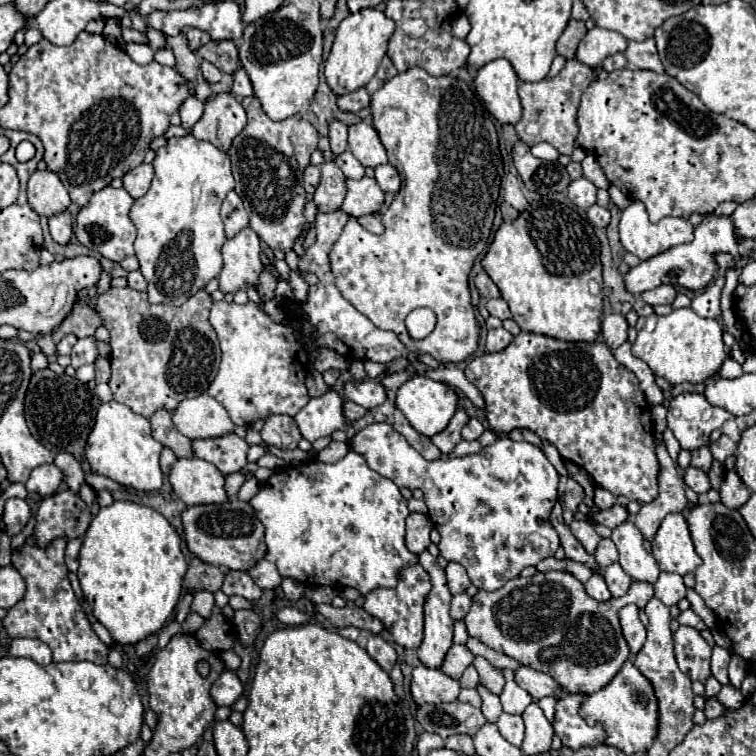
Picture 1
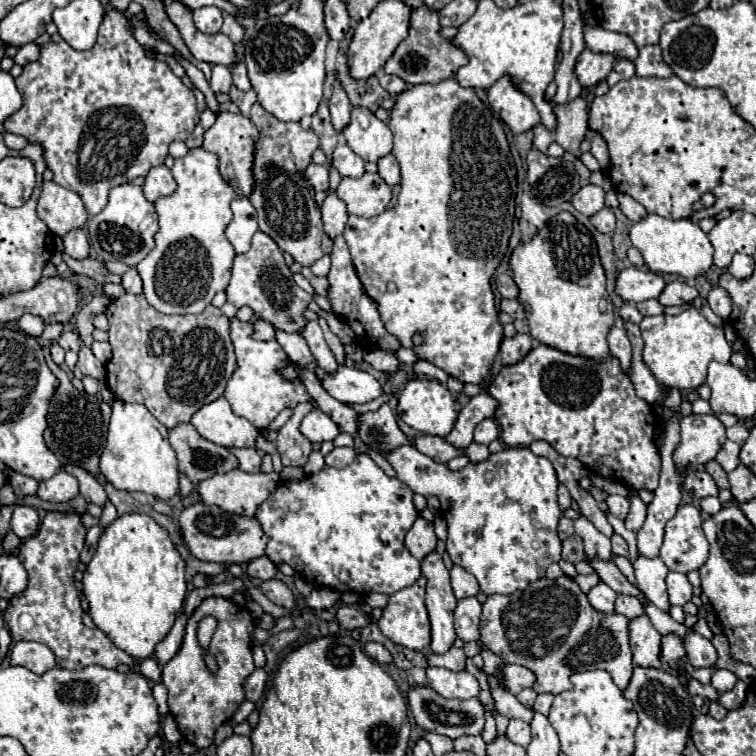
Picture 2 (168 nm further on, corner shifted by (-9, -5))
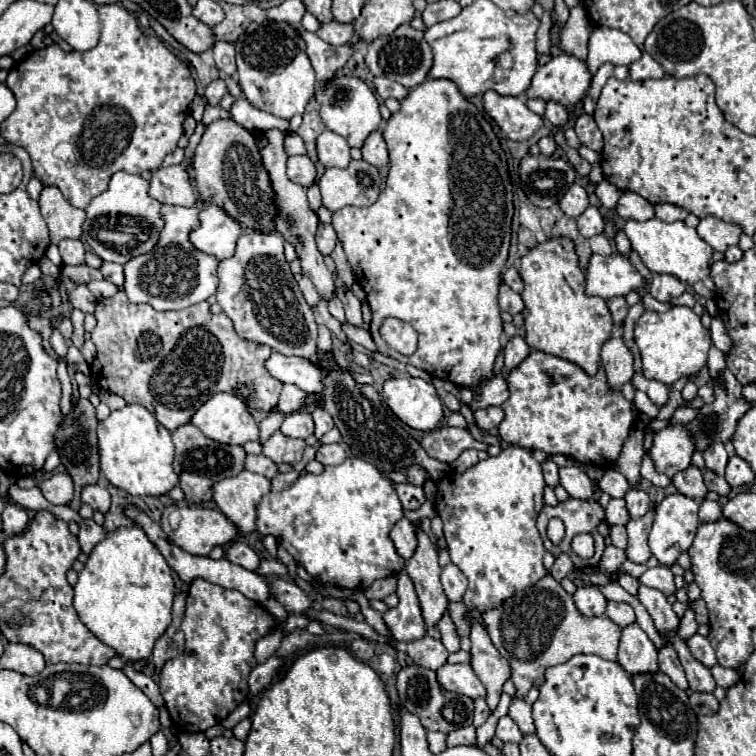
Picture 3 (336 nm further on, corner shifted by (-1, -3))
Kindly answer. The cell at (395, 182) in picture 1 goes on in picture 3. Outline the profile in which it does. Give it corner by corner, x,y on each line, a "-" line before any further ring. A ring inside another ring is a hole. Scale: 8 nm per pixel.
374,130
372,134
368,134
368,138
362,146
362,158
376,168
388,164
388,150
386,150
386,142
384,142
380,130

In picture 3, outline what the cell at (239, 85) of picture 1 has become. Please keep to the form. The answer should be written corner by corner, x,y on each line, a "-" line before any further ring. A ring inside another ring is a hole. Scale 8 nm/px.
216,40
214,46
212,46
212,52
214,52
216,68
218,68
222,74
232,76
232,74
236,72
236,62
234,62
234,44
232,44
232,42

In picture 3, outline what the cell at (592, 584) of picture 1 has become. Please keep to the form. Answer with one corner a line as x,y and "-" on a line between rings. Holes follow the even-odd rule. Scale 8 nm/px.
578,588
574,592
574,604
582,616
604,616
606,598
598,588

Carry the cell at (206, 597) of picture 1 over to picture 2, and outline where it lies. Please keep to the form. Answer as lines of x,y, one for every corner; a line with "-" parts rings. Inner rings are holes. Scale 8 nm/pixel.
280,580
262,582
262,584
260,584
260,590
268,596
268,600
272,600
272,602
278,604
278,606
284,606
284,608
288,608
288,610
292,610
292,608
296,606
296,600
294,600
290,588
288,588
284,582
280,582

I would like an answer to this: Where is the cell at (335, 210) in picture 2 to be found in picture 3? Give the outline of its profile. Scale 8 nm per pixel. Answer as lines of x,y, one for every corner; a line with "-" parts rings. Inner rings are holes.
320,224
318,230
316,230
316,246
318,246
318,250
324,256
332,254
334,244
336,244
336,232
334,232
332,224

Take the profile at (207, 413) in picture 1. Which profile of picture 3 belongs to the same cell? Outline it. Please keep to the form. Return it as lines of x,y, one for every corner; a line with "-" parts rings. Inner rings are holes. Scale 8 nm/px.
226,392
214,394
204,406
200,406
190,424
220,444
242,446
260,436
258,422
248,412
244,400

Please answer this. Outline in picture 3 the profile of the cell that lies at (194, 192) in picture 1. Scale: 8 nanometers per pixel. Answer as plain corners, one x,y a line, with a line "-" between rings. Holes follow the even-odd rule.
196,202
192,208
182,206
162,206
162,216
166,220
164,230
160,232
160,240
152,252
132,258
124,264
124,292
130,302
150,304
154,310
182,310
194,306
202,300
208,300
216,294
218,288
218,260
208,256
192,246
188,240
190,230
198,226
202,202

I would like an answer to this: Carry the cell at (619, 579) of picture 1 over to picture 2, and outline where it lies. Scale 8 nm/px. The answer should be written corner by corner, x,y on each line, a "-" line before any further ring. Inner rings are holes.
618,594
616,598
616,612
618,614
624,614
626,618
636,618
644,612
640,600
636,600
636,596
624,596
624,594

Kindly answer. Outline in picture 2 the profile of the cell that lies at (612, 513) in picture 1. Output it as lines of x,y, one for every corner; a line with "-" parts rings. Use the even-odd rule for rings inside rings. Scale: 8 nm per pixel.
638,496
630,498
630,510
628,510
628,516
624,520
626,528
632,532
638,532
642,528
644,520
646,520
646,504

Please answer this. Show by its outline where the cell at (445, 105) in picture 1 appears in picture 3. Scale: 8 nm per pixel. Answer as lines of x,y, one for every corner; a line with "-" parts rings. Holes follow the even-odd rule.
428,78
410,90
400,112
388,120
384,140
390,152
390,172
380,198
366,208
344,206
332,214
332,226
372,310
372,340
390,358
472,388
476,400
480,380
492,378
494,360
502,348
502,318
496,296
508,258
514,214
506,156
490,122
476,106
460,94
454,82
436,78
-
386,316
400,318
418,332
418,350
412,356
390,350
382,340
378,328

